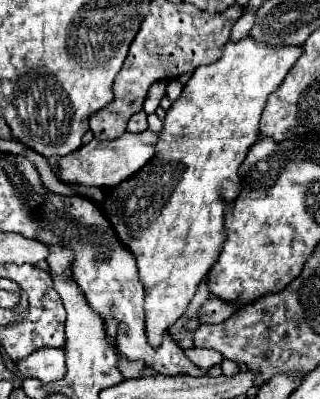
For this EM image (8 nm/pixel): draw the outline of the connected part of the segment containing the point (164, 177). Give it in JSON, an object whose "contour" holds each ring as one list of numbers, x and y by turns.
{"contour":[[252,37,226,43,222,57,212,65,200,65,184,85,182,95,168,109,164,129,158,137,158,155,118,187,104,189,106,199,98,207,138,263,138,277,144,287,146,337,152,347,160,347,164,331,186,311,198,285,218,259,222,243,226,241,224,211,226,205,234,203,240,191,238,167,248,149,258,141,260,115,268,95,278,89,300,55,302,47,264,47]]}

